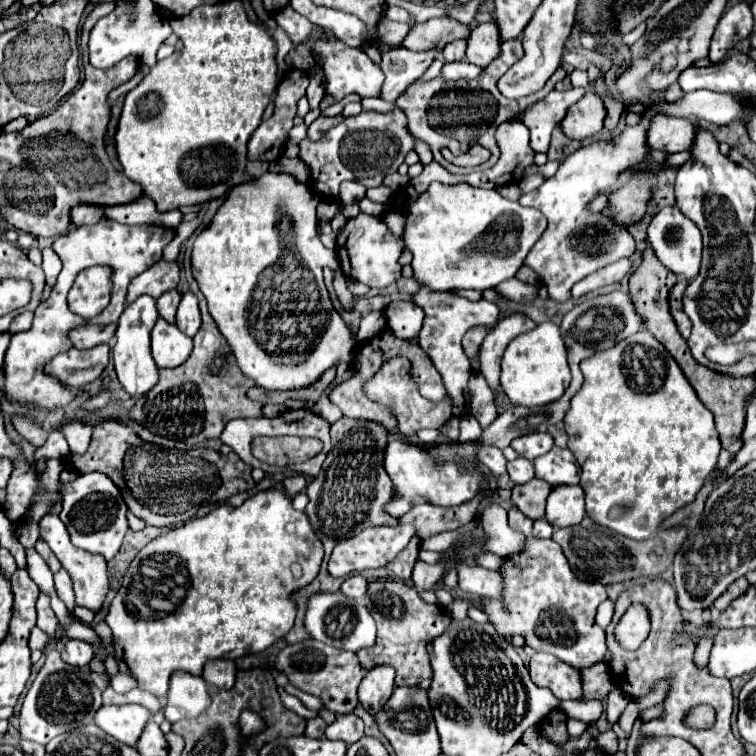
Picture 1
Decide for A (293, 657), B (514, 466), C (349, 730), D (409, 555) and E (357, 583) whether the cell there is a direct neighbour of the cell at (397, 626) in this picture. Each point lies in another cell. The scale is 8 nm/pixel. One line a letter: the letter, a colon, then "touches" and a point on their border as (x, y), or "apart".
A: touches (359, 662)
B: apart
C: apart
D: touches (396, 579)
E: touches (366, 589)

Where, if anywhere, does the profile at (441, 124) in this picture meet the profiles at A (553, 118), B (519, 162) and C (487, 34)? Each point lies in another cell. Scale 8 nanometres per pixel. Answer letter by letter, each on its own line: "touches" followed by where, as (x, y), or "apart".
A: touches (533, 103)
B: touches (505, 122)
C: touches (497, 57)

